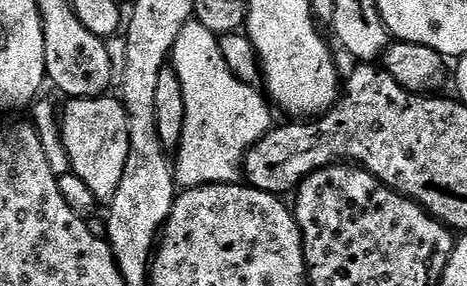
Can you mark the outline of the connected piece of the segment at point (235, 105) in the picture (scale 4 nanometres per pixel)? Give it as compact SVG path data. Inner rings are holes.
M196 21L188 23L183 33L179 33L171 65L179 73L187 109L181 146L175 152L176 182L185 189L208 183L238 182L243 175L242 160L246 153L271 126L266 96L257 87L239 81L235 73L227 69L218 36L213 35L207 25Z

